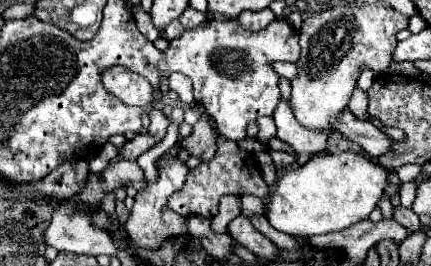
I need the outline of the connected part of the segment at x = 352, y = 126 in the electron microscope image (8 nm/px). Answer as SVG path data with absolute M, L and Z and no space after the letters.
M345 109L339 115L339 121L335 121L335 131L339 131L345 139L355 141L371 157L383 155L385 151L391 149L391 141L381 129L377 129L369 121L357 119L349 109Z

